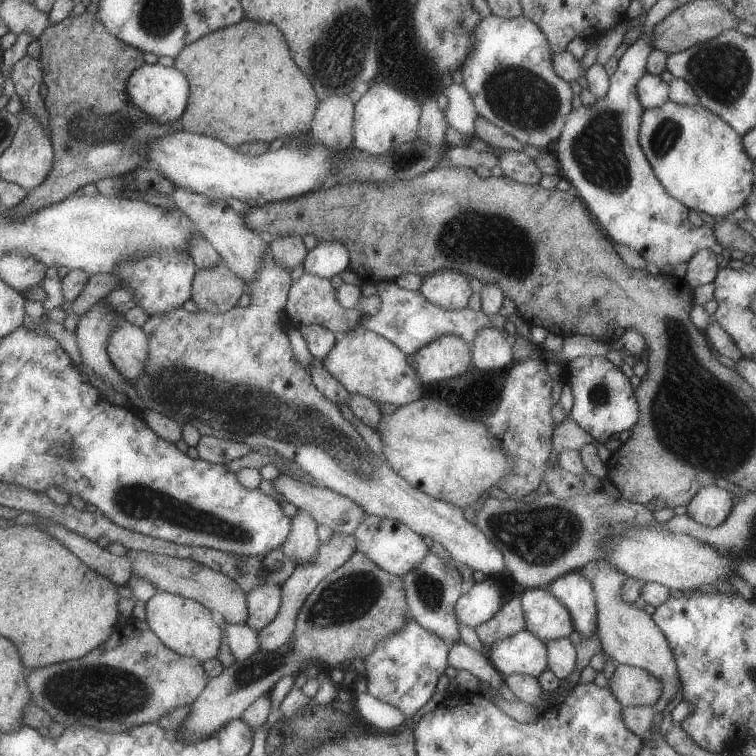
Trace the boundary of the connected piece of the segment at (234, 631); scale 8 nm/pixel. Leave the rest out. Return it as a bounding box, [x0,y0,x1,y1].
[225,623,263,661]

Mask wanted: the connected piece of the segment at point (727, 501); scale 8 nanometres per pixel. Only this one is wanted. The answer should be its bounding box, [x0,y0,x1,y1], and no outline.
[687,484,738,526]

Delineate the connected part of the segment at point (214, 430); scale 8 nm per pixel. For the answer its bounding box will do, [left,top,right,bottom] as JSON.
[135,248,507,577]

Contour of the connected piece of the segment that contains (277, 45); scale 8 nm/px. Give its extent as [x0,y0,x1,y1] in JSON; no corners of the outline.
[174,18,321,149]

